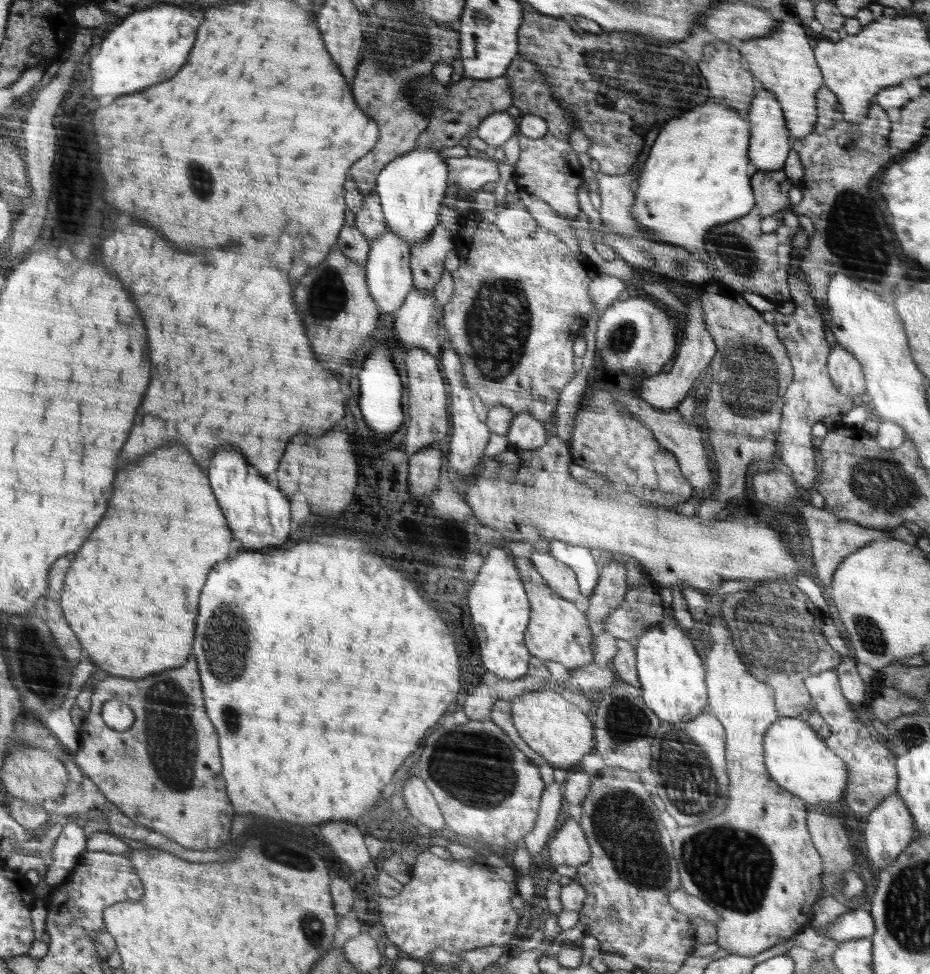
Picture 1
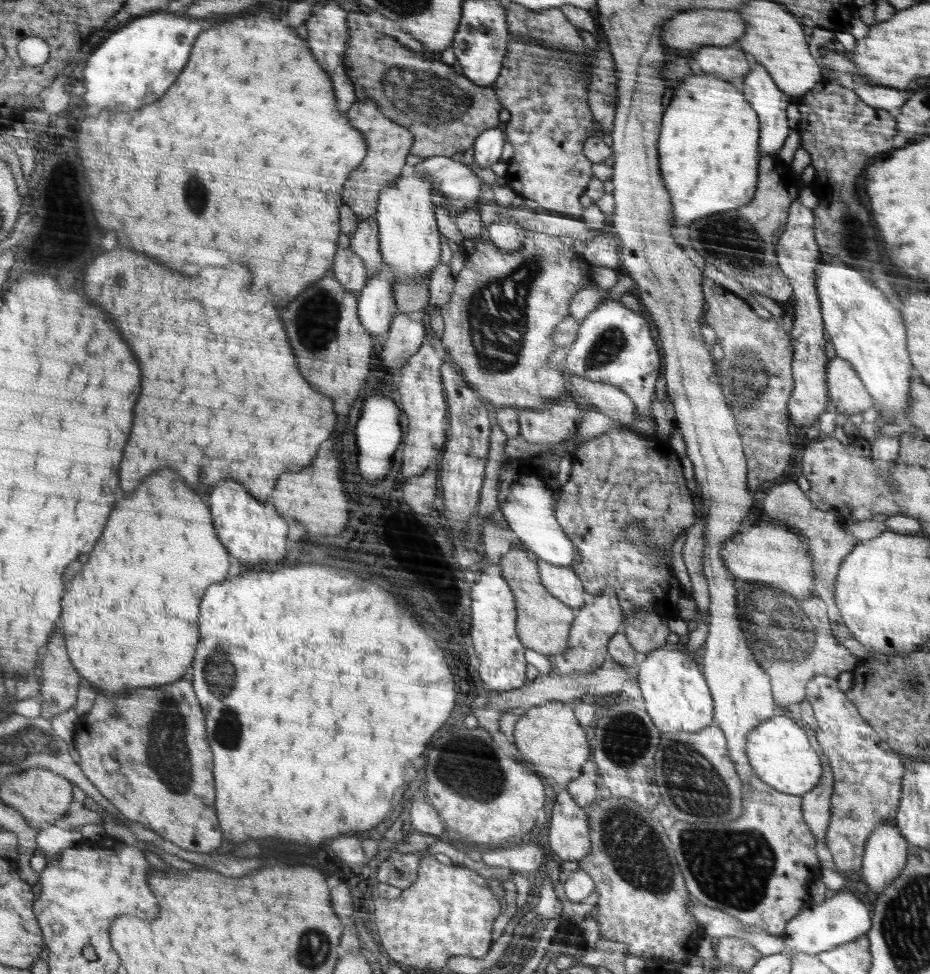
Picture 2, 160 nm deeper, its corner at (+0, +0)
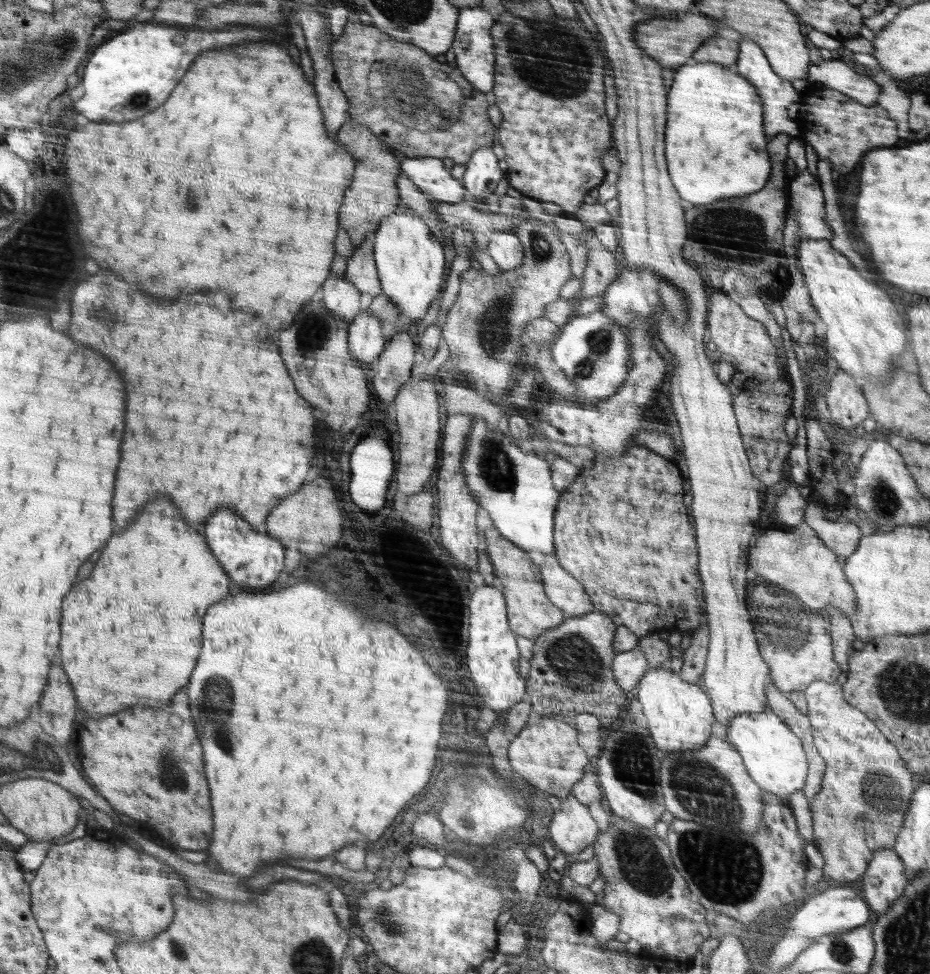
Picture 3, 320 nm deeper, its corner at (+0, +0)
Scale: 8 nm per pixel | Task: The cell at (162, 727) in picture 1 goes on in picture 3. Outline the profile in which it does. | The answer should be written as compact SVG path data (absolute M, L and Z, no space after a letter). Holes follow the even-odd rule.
M180 690L174 696L174 702L165 706L164 708L150 707L150 706L134 706L128 710L120 712L120 714L109 714L102 718L86 718L82 724L75 726L74 730L78 730L77 734L80 741L80 749L78 750L79 758L83 764L86 780L95 788L96 792L105 798L105 800L116 810L131 818L132 824L138 826L141 823L150 824L150 832L154 828L154 832L166 842L171 844L174 848L180 848L184 851L207 851L210 842L212 842L212 810L210 810L210 796L208 796L208 782L206 774L204 773L203 750L198 740L198 734L194 721L192 720L192 713L189 709L188 696L184 690Z

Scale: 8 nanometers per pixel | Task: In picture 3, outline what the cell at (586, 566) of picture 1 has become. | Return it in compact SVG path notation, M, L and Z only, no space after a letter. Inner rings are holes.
M473 416L473 432L470 433L468 446L464 454L464 473L466 481L476 499L480 499L481 507L488 512L495 529L510 542L522 550L542 552L544 555L555 554L556 547L556 512L560 504L561 491L553 485L552 467L547 461L533 452L522 452L514 442L510 442L504 434L490 430L482 417Z

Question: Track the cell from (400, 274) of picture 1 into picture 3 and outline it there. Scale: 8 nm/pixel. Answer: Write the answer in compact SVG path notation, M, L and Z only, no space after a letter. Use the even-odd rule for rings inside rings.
M368 310L361 311L350 323L349 350L366 370L373 368L374 362L385 349L386 339L382 334L382 320L370 315Z

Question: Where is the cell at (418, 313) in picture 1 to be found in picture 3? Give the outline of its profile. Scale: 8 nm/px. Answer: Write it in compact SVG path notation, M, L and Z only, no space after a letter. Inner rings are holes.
M410 332L394 335L373 364L375 391L386 404L393 402L400 388L410 379L418 352L412 336Z

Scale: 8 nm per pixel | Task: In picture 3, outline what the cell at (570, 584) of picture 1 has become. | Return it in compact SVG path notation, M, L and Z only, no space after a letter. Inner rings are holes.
M550 554L545 555L544 565L540 567L540 569L546 596L550 599L550 602L562 610L567 617L584 616L594 610L593 601L589 597L589 594L586 594L585 586L582 586L582 583L574 579L574 576L570 575L569 571L557 561L557 558L554 558L554 556Z

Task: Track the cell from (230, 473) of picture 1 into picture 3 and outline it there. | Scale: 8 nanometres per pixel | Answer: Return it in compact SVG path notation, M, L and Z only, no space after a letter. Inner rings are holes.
M228 508L218 510L204 528L206 538L210 538L210 546L214 546L214 554L218 554L221 566L224 566L235 586L242 590L265 590L272 586L278 574L284 568L284 548L280 539L273 538L266 532L266 526L254 528L242 518L236 518ZM270 536L270 538L268 538Z

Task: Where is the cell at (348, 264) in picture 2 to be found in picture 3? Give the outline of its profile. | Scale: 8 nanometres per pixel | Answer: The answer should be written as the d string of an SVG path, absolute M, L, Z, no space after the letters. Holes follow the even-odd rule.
M345 275L327 278L324 286L318 290L317 298L326 304L326 308L333 312L334 316L342 318L342 321L348 324L361 312L361 293L345 279Z

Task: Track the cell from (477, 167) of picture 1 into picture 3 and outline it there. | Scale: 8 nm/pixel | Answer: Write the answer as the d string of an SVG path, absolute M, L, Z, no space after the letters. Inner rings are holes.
M406 157L401 169L430 199L449 203L466 200L464 185L450 175L440 158Z

